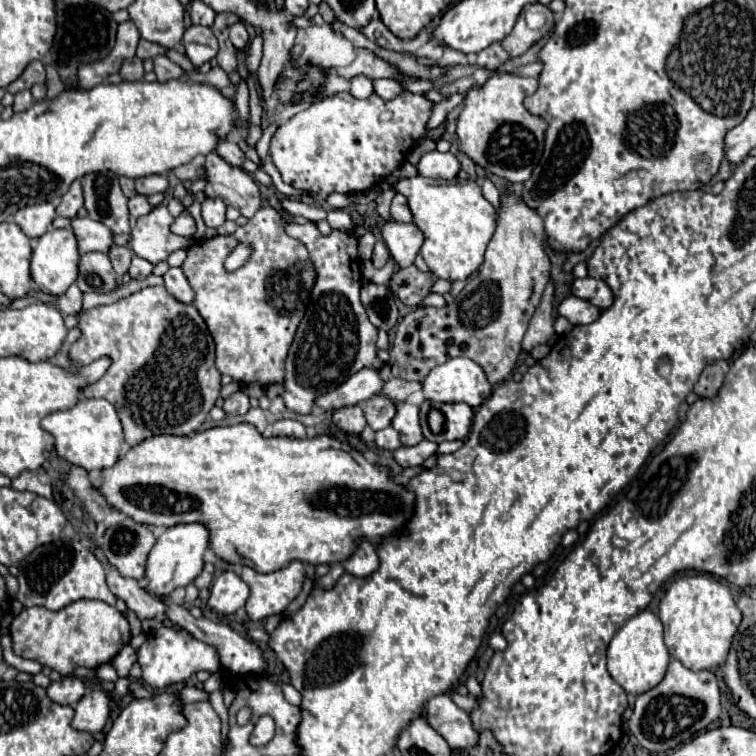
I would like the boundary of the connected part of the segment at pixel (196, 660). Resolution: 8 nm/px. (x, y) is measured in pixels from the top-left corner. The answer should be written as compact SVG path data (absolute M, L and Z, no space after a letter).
M166 626L146 634L146 642L138 650L138 664L142 668L142 680L152 688L166 688L184 682L200 670L206 670L210 674L216 674L220 670L216 648L192 638L188 632L176 632Z

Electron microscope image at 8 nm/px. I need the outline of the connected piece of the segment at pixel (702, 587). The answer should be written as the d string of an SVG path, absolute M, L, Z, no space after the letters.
M704 574L674 580L660 600L658 616L664 624L664 642L670 656L678 658L686 668L692 670L712 670L722 666L728 656L732 638L742 622L742 614L734 604L730 588Z

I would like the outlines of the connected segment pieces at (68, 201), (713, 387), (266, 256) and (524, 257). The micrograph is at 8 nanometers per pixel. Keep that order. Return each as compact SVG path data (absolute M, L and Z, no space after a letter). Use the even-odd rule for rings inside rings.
M76 180L76 182L72 182L70 190L62 196L62 202L56 208L56 214L58 216L64 216L64 218L74 218L76 212L82 208L82 204L84 204L82 186L80 186L80 180Z
M716 360L716 362L708 364L702 370L698 382L694 384L694 392L698 396L702 396L702 398L716 396L716 392L720 390L720 384L722 384L726 372L728 372L728 362L726 360Z
M260 208L248 224L240 226L234 234L192 244L182 264L184 276L196 294L194 306L206 320L216 344L216 368L242 384L284 385L286 354L306 312L308 292L312 290L314 276L308 250L284 232L280 220L274 208ZM238 242L250 244L254 252L240 270L228 274L224 270L224 258ZM274 280L282 280L282 292L274 288ZM280 294L282 308L276 306L276 296Z
M504 194L498 226L486 248L478 276L474 276L448 306L422 306L404 316L396 328L396 340L390 350L390 374L408 382L422 382L434 366L456 356L466 356L486 372L492 386L504 382L516 366L522 338L548 280L550 260L546 256L540 216L520 198Z

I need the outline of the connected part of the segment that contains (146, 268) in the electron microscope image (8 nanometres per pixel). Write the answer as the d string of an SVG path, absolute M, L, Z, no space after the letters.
M132 256L132 264L130 264L130 276L136 278L136 280L144 280L150 272L152 272L152 264L144 258L138 258L138 256Z

